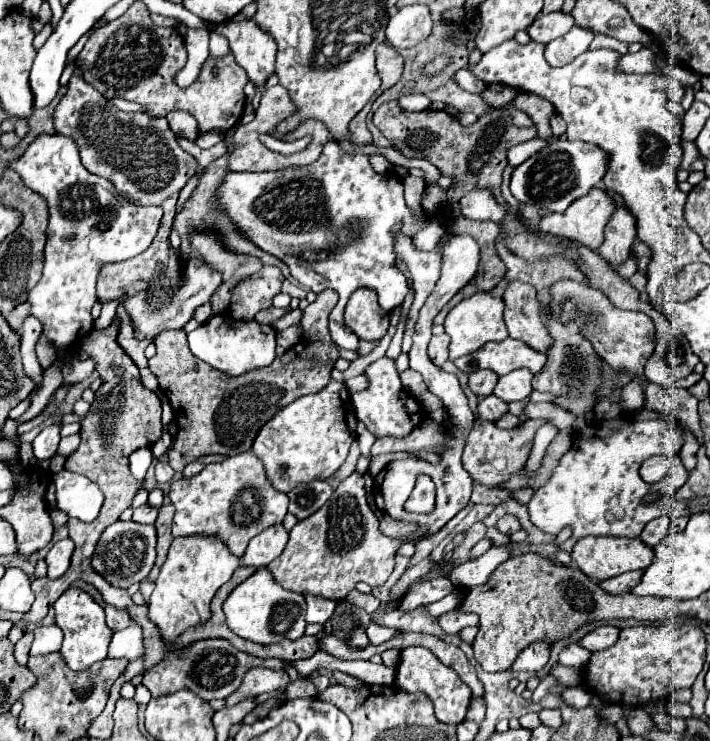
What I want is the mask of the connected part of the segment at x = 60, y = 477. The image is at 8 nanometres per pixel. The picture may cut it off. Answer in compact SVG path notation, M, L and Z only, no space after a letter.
M62 469L54 477L54 487L58 509L66 511L70 517L90 523L100 513L104 497L90 479Z

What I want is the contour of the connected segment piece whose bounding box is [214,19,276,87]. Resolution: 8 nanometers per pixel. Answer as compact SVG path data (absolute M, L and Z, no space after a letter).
M254 19L230 21L216 25L216 33L224 35L230 43L230 51L240 67L246 69L248 79L262 87L264 81L274 73L276 43L268 31L262 31Z

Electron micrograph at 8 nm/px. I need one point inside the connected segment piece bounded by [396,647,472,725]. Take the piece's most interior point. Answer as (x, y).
(419, 669)

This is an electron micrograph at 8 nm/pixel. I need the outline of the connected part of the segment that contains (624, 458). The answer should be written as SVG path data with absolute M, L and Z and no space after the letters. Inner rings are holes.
M628 417L624 419L624 427L620 431L606 431L606 427L594 427L588 425L582 431L574 433L574 445L572 449L560 459L560 465L554 469L548 483L540 489L536 489L534 497L528 503L530 521L550 533L558 535L558 531L566 525L572 527L572 535L582 539L586 535L614 535L614 537L638 537L644 525L652 519L656 519L660 513L670 509L670 497L664 497L666 493L676 493L688 479L688 471L684 469L680 461L680 447L682 447L682 435L676 425L668 421L632 421ZM652 455L664 455L674 465L668 471L668 475L658 483L646 483L640 479L640 463ZM656 493L656 501L644 501L646 495Z

